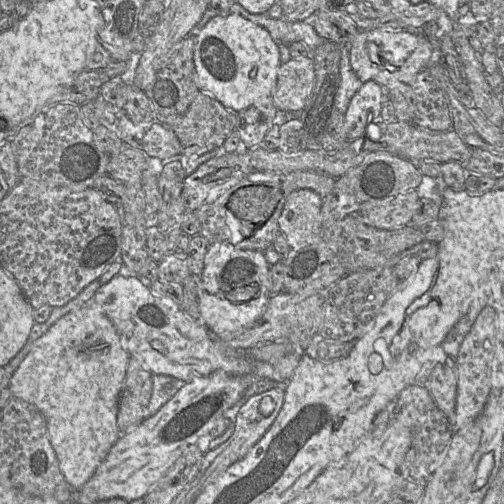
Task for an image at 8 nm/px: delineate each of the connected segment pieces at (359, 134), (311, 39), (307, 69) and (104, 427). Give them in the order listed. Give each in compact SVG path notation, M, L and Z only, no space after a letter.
M363 82L352 97L345 113L346 147L358 138L365 139L370 127L377 127L384 122L381 117L383 88L378 82Z
M235 2L230 12L237 13L253 23L265 28L278 43L301 42L311 51L325 40L320 37L309 21L290 22L283 18L274 19L267 14L253 14Z
M311 57L291 58L282 63L272 91L277 109L302 111L312 95L316 83L315 65Z
M92 299L82 308L61 317L42 337L37 339L10 378L9 388L12 397L20 398L38 409L45 418L50 443L56 453L60 470L72 490L82 488L93 476L112 446L122 434L117 425L119 399L125 381L129 354L122 345L117 331L107 316L94 304Z

